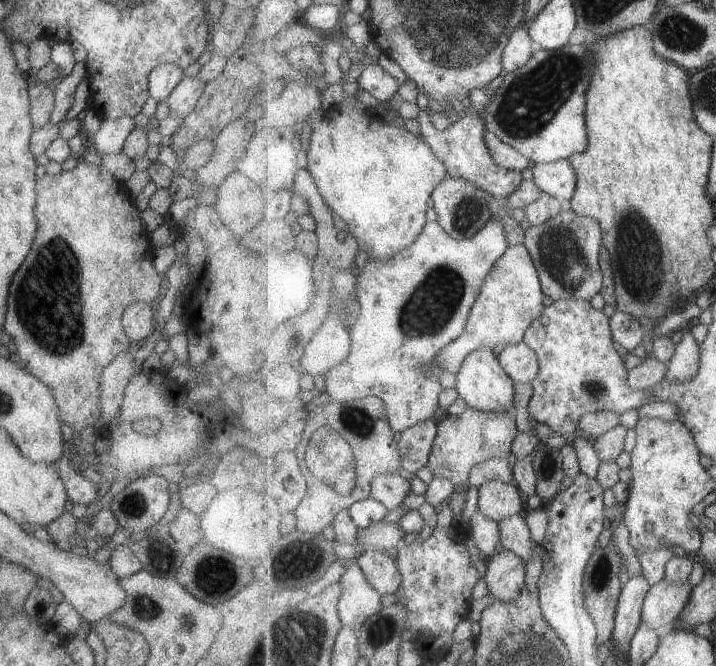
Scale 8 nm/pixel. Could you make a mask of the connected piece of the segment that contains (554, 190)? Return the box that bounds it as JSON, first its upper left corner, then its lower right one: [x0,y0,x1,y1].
[533,159,579,201]

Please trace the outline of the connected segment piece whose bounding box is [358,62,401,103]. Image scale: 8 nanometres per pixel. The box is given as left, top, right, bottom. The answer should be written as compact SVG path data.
M379 62L368 66L358 78L359 86L371 92L382 103L390 103L396 96L396 92L401 89L400 82L384 70Z

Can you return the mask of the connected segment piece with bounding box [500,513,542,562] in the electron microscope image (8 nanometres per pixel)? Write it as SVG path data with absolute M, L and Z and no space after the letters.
M526 513L507 518L501 523L502 548L514 551L524 560L531 561L538 550L542 550L533 538L533 530L528 524Z

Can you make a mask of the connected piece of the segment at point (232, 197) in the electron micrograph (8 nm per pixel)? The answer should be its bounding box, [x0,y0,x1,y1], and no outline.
[214,171,261,240]

